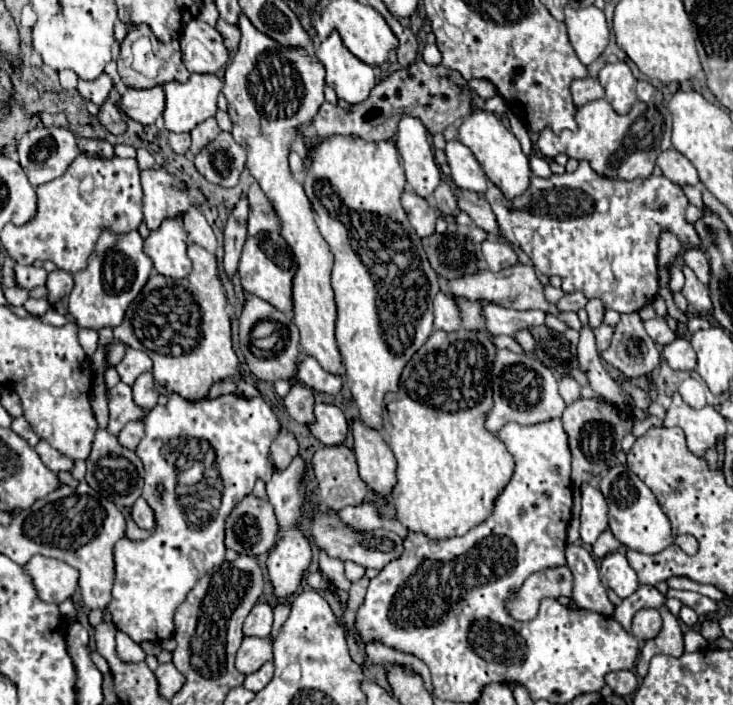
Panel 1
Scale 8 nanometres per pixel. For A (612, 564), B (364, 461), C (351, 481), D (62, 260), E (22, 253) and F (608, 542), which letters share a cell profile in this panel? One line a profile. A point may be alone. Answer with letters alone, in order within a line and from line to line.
A
B
C
D E
F

